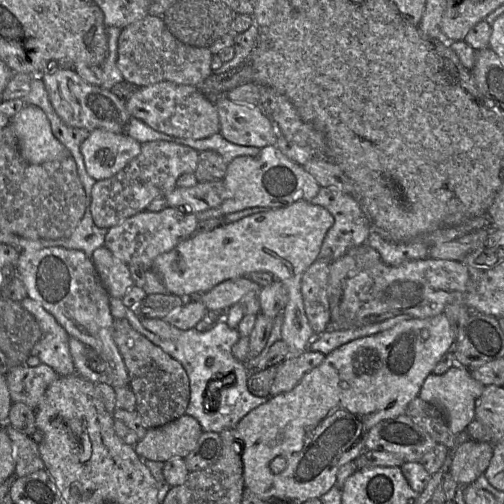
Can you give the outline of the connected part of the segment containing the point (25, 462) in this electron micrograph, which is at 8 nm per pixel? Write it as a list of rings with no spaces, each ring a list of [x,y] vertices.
[[[10,424],[3,426],[12,442],[17,477],[27,476],[40,470],[46,470],[39,452],[39,444],[16,430]]]

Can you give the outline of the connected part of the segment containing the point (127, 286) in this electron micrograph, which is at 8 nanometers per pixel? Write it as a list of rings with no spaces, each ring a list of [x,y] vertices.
[[[105,246],[93,252],[92,260],[110,297],[122,299],[135,285],[128,265]]]

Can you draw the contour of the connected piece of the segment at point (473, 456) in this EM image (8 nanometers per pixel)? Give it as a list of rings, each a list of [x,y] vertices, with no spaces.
[[[468,440],[452,453],[450,474],[460,486],[471,485],[490,466],[494,454],[493,444]]]

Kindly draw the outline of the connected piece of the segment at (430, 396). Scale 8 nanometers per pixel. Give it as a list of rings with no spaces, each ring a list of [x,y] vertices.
[[[453,366],[443,375],[430,374],[426,377],[419,392],[419,397],[434,406],[443,414],[452,435],[457,436],[475,419],[475,404],[485,386],[475,380],[470,370],[461,366]]]

